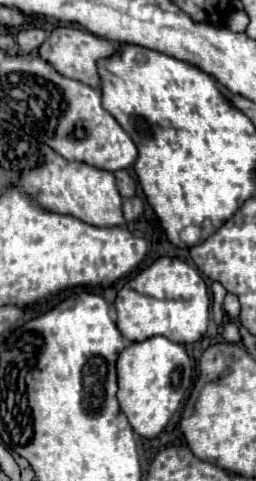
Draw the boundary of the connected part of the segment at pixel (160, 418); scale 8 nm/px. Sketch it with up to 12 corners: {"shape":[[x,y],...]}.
{"shape":[[166,337],[116,361],[118,401],[140,437],[156,437],[190,387],[192,361]]}

